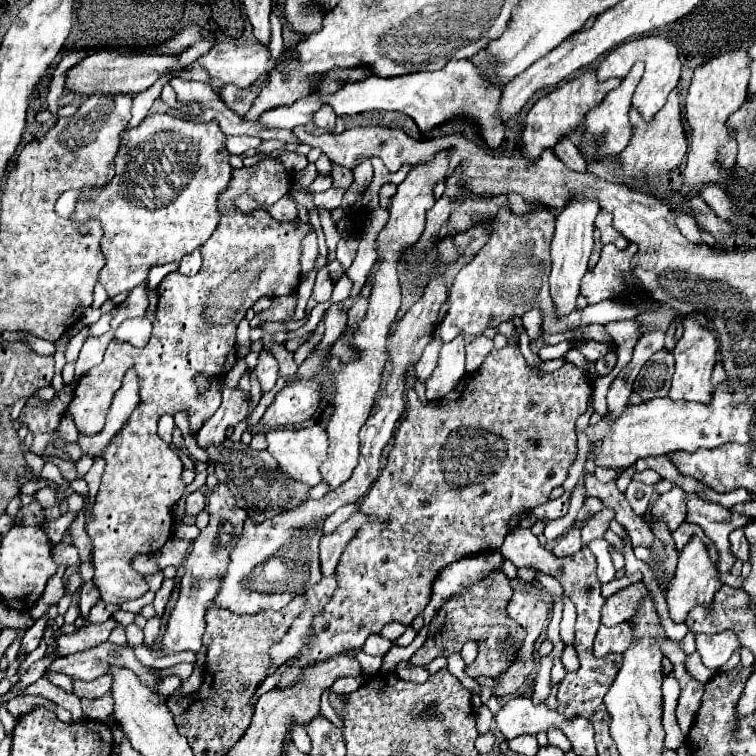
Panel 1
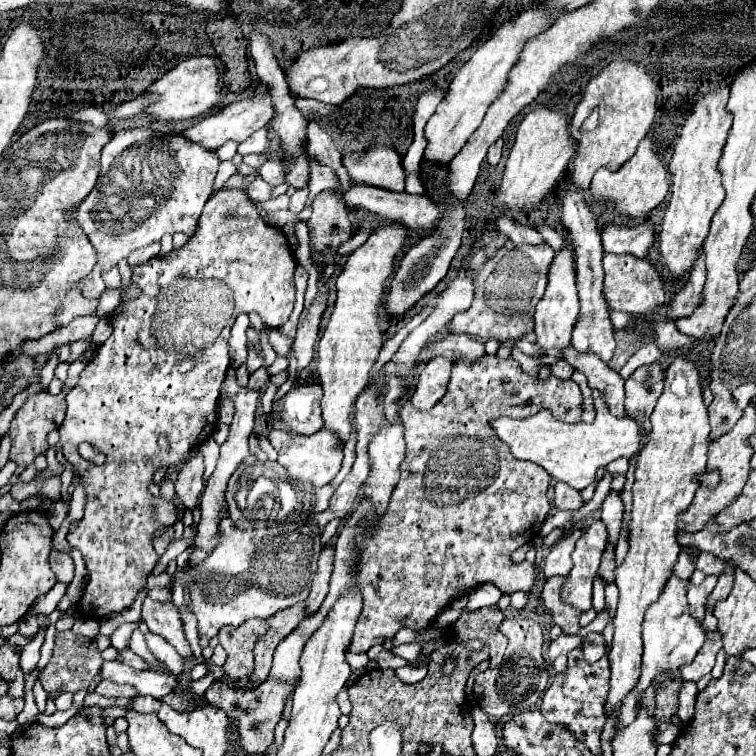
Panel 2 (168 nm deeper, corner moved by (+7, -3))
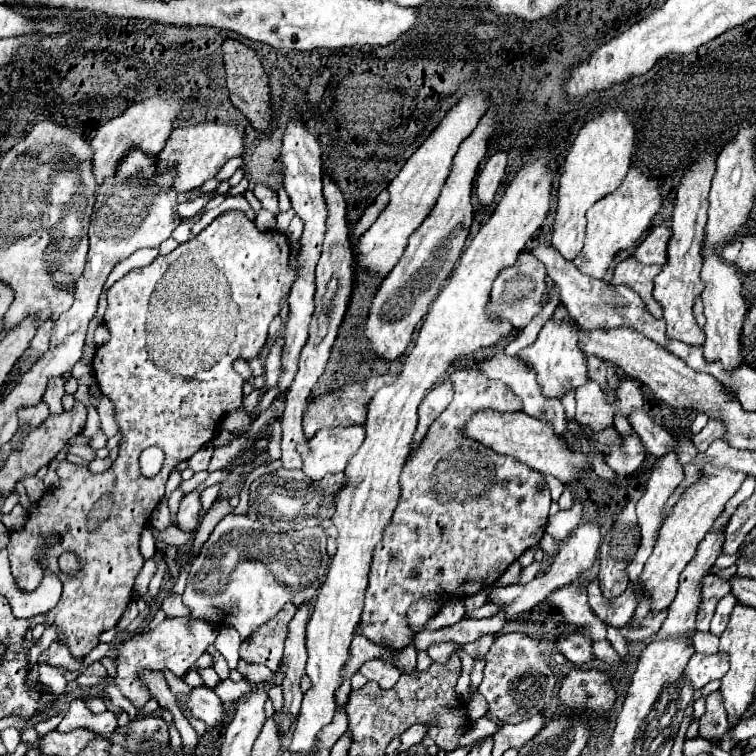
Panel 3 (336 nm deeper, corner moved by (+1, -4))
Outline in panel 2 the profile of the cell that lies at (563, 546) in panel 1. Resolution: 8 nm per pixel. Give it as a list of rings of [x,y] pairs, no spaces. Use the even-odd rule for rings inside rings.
[[[572,530],[568,534],[564,534],[548,552],[546,560],[544,560],[544,568],[542,574],[544,578],[552,578],[552,576],[568,576],[572,570],[572,550],[576,546],[576,540],[580,538],[580,530]]]

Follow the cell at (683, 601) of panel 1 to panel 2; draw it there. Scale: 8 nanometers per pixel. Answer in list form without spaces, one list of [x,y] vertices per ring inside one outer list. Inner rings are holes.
[[[672,576],[668,580],[664,592],[660,594],[660,598],[646,610],[646,618],[642,622],[642,640],[644,640],[642,674],[636,684],[636,690],[632,690],[632,692],[628,692],[628,696],[624,696],[624,702],[620,708],[620,726],[632,724],[632,718],[636,718],[636,708],[642,700],[642,692],[654,682],[654,688],[656,688],[656,734],[652,738],[658,736],[658,732],[660,732],[658,726],[662,722],[670,722],[670,718],[678,712],[678,694],[680,694],[680,686],[684,682],[680,678],[680,666],[692,662],[692,658],[702,648],[704,638],[706,638],[702,624],[698,620],[694,620],[688,612],[686,588],[688,588],[686,580]]]

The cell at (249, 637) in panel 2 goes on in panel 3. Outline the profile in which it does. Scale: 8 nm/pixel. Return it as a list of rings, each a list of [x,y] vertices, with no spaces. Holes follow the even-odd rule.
[[[238,661],[238,667],[236,667],[246,679],[250,679],[250,681],[266,681],[266,679],[272,679],[274,675],[272,675],[272,671],[268,669],[268,667],[262,667],[262,665],[258,665],[258,663],[248,663],[248,661]]]

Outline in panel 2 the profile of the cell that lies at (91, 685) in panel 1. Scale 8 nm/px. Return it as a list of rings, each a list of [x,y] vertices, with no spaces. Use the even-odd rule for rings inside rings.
[[[56,632],[56,646],[52,652],[50,662],[44,666],[44,670],[40,672],[40,682],[44,686],[46,692],[52,690],[62,690],[62,692],[78,692],[90,686],[92,678],[100,672],[102,666],[102,656],[100,650],[96,646],[96,640],[84,638],[84,636],[76,636],[74,632]]]

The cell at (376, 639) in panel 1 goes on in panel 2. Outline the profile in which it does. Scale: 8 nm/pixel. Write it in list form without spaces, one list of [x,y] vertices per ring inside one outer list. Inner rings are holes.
[[[348,652],[346,660],[348,660],[348,664],[350,664],[352,670],[362,669],[370,662],[366,654],[354,654],[354,652]]]

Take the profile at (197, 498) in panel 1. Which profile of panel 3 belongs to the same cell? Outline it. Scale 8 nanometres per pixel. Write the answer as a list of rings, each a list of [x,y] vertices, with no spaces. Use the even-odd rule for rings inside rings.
[[[170,525],[170,527],[168,527],[164,533],[158,533],[158,531],[154,529],[154,537],[156,537],[156,539],[162,539],[162,541],[166,541],[168,545],[182,547],[182,545],[184,545],[188,540],[193,538],[193,533],[184,532],[175,525]]]

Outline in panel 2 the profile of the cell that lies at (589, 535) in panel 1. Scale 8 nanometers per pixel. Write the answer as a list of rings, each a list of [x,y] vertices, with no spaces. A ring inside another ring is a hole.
[[[596,520],[576,542],[576,550],[572,554],[574,568],[568,574],[560,594],[562,602],[576,606],[580,612],[588,612],[592,608],[592,584],[600,566],[600,556],[606,548],[606,540],[608,534],[604,522]]]

